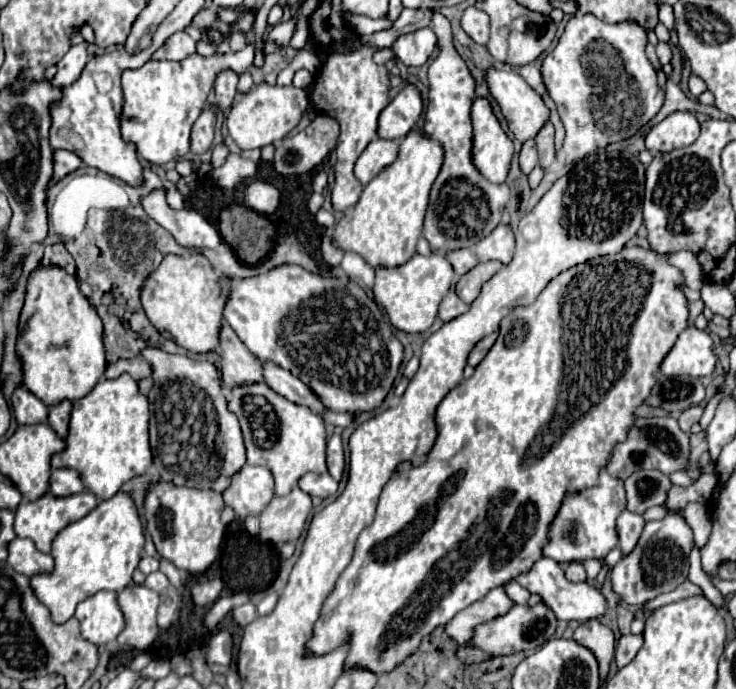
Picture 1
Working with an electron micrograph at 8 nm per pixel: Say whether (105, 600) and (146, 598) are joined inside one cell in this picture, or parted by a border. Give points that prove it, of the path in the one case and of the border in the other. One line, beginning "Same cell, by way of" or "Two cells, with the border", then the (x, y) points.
Two cells, with the border (116, 643), (118, 635), (120, 635), (120, 633), (124, 630), (125, 627), (124, 614), (122, 613), (120, 606), (118, 605), (117, 594)

